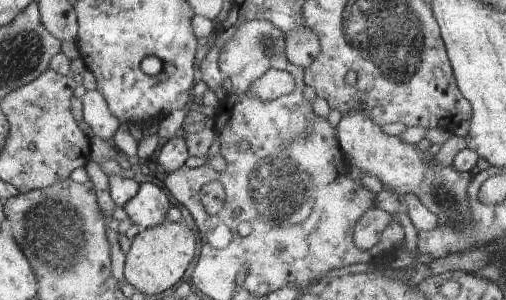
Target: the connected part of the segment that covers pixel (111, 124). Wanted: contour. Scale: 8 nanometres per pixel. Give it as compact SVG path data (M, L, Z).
M98 90L87 91L82 97L83 120L92 134L103 140L112 141L117 134L121 120L109 110L109 104Z

